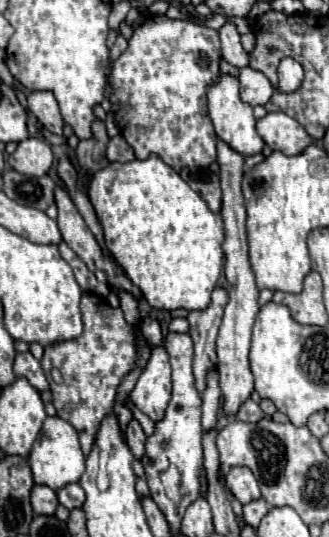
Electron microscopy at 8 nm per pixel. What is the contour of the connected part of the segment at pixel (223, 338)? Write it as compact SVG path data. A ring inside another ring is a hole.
M218 141L218 165L220 165L220 183L222 183L222 221L224 221L224 255L226 255L226 265L224 273L230 283L230 297L228 305L224 309L224 319L218 331L216 339L216 353L218 353L218 373L220 373L220 389L222 389L222 409L226 415L236 417L238 409L248 401L250 393L254 391L254 377L248 365L248 349L250 349L250 335L252 335L252 325L254 319L260 311L258 307L258 289L254 285L254 275L250 269L248 261L248 243L246 243L246 209L244 209L244 199L240 191L242 183L242 165L244 157L236 151L232 151L226 143Z

